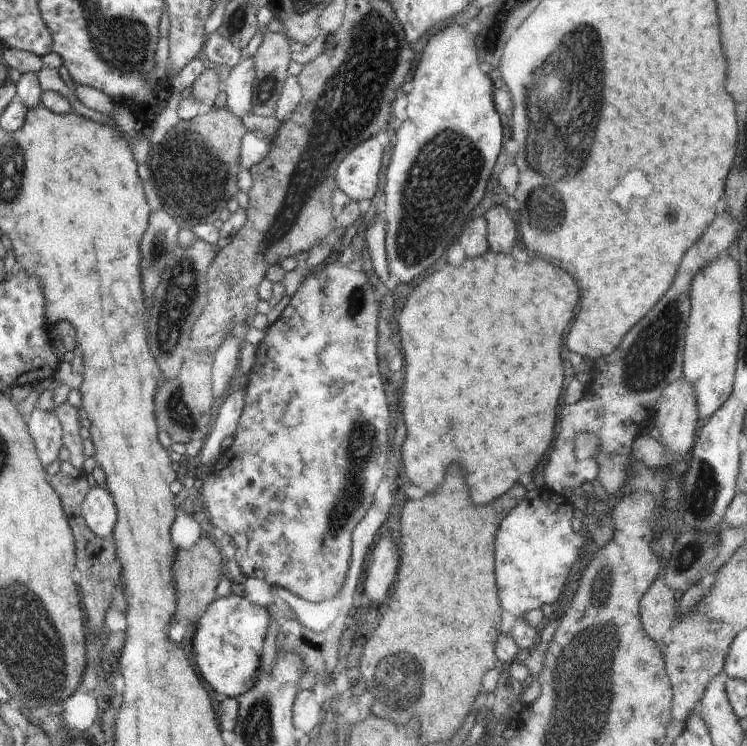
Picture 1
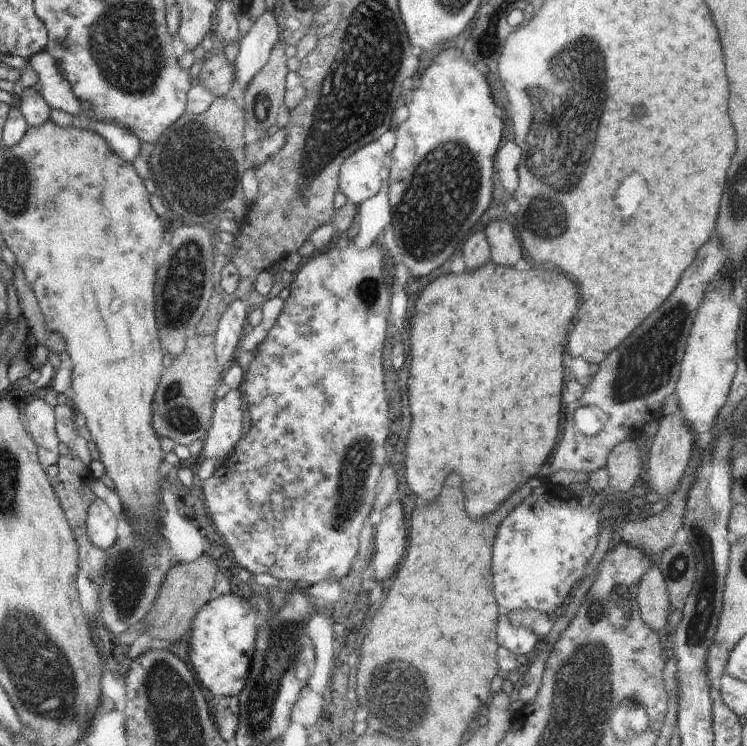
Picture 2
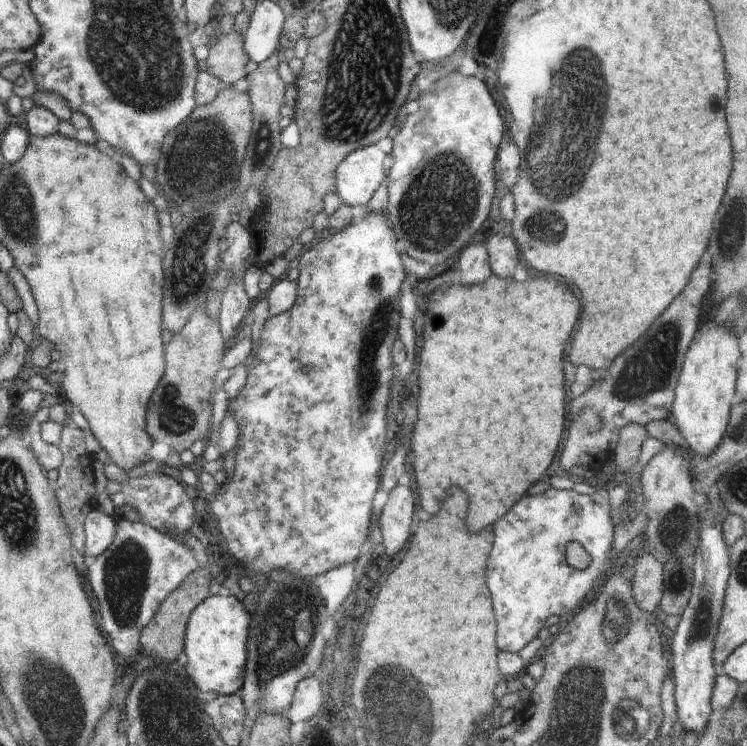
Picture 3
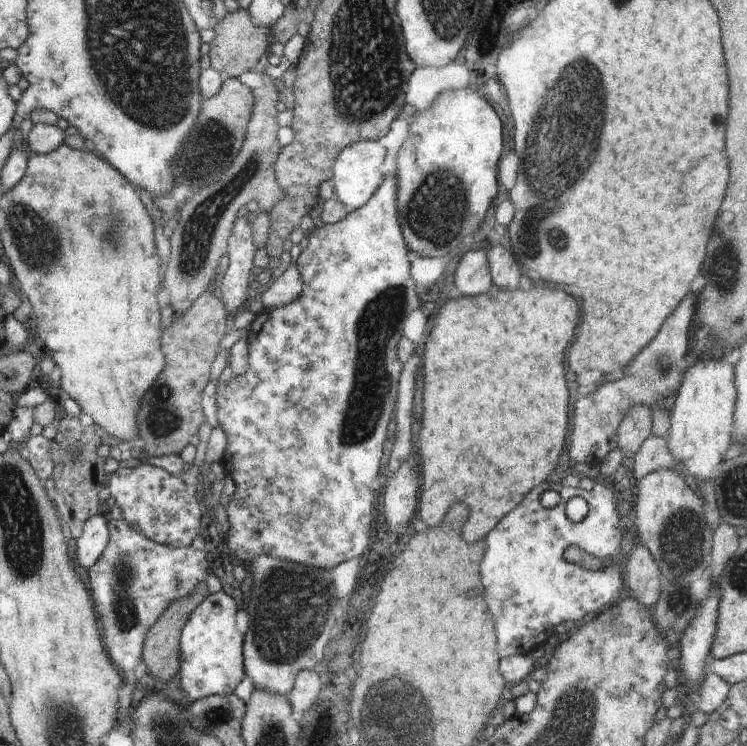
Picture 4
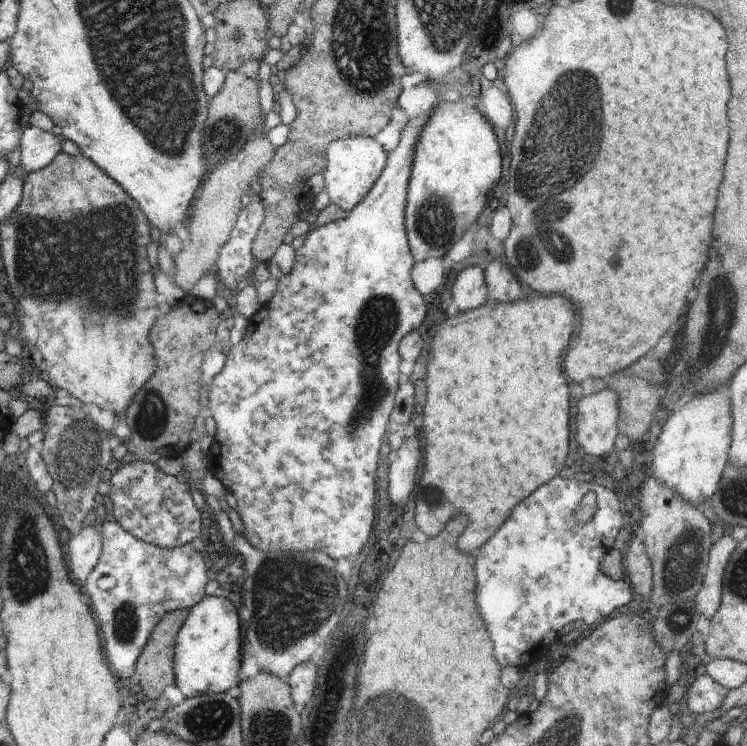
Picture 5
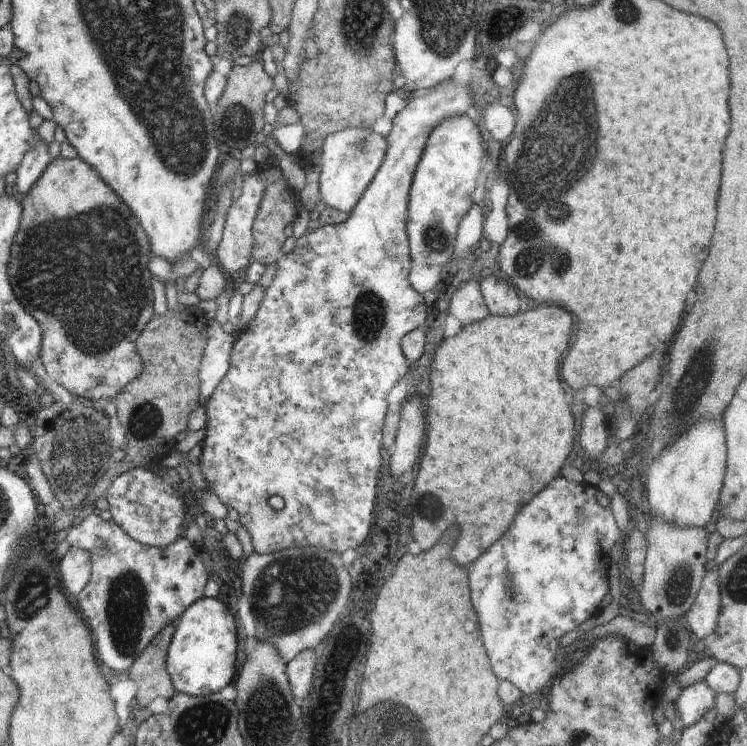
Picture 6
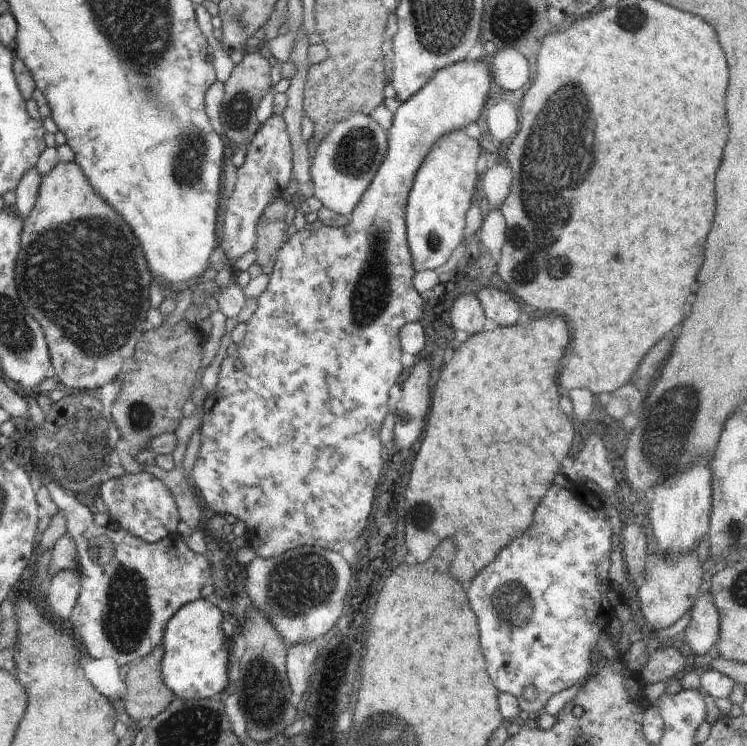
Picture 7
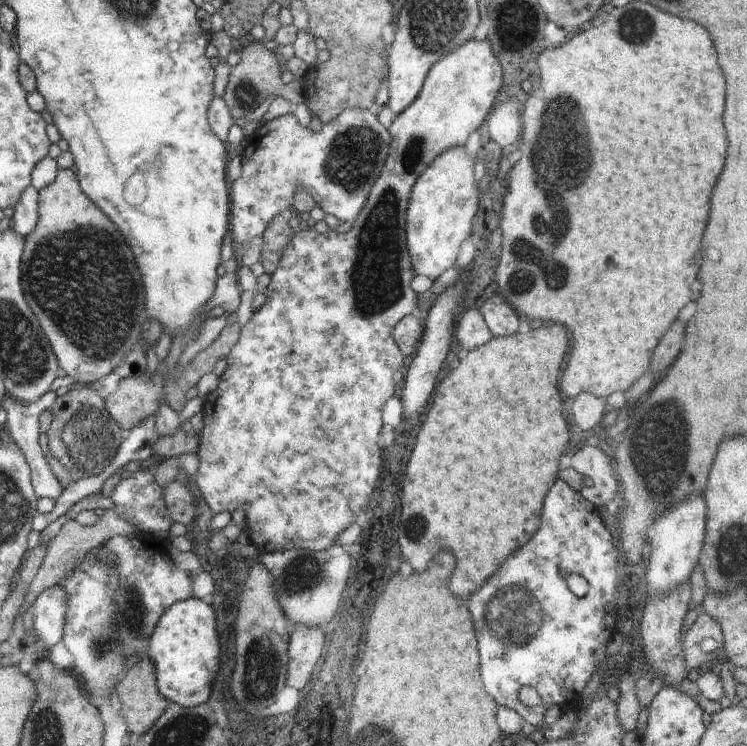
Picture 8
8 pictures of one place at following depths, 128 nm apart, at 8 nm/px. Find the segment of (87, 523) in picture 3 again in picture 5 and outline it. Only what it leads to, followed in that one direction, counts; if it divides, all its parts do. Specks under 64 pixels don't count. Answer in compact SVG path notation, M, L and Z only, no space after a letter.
M100 510L94 523L81 528L74 535L66 536L69 545L68 558L74 582L81 587L88 575L94 570L101 557L103 542L101 539L101 523L105 521L105 513Z

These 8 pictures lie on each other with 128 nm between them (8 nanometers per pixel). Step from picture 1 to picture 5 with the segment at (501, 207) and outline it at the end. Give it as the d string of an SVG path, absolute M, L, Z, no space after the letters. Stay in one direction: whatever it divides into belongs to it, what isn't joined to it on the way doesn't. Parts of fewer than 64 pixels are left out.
M487 261L483 265L483 273L490 292L490 300L512 302L522 298L522 288L518 278L506 262Z

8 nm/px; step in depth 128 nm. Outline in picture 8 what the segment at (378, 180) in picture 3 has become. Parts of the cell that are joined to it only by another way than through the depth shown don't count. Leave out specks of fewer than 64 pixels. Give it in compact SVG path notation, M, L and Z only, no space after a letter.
M346 109L334 120L322 125L320 132L314 134L310 128L300 126L292 113L282 115L260 124L248 136L246 148L241 155L242 174L230 188L229 220L232 228L229 240L242 246L248 242L259 241L265 226L284 210L292 209L293 194L296 189L306 189L317 206L341 221L352 221L365 205L376 179L382 172L391 142L389 130L378 121L374 109Z

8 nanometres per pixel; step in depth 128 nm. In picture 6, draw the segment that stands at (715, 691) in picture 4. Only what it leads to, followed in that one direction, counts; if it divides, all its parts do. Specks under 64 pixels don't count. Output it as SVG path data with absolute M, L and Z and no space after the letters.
M705 679L681 690L675 702L680 724L684 728L702 721L702 716L715 706L715 692L706 684Z

